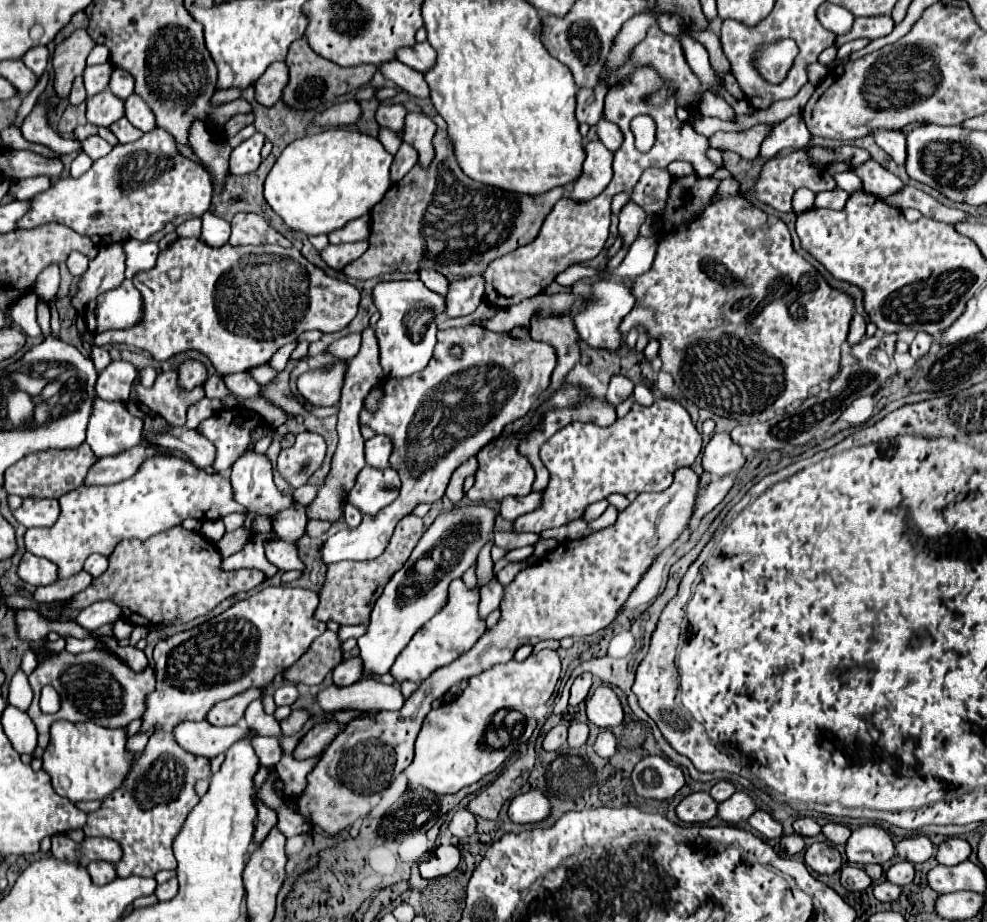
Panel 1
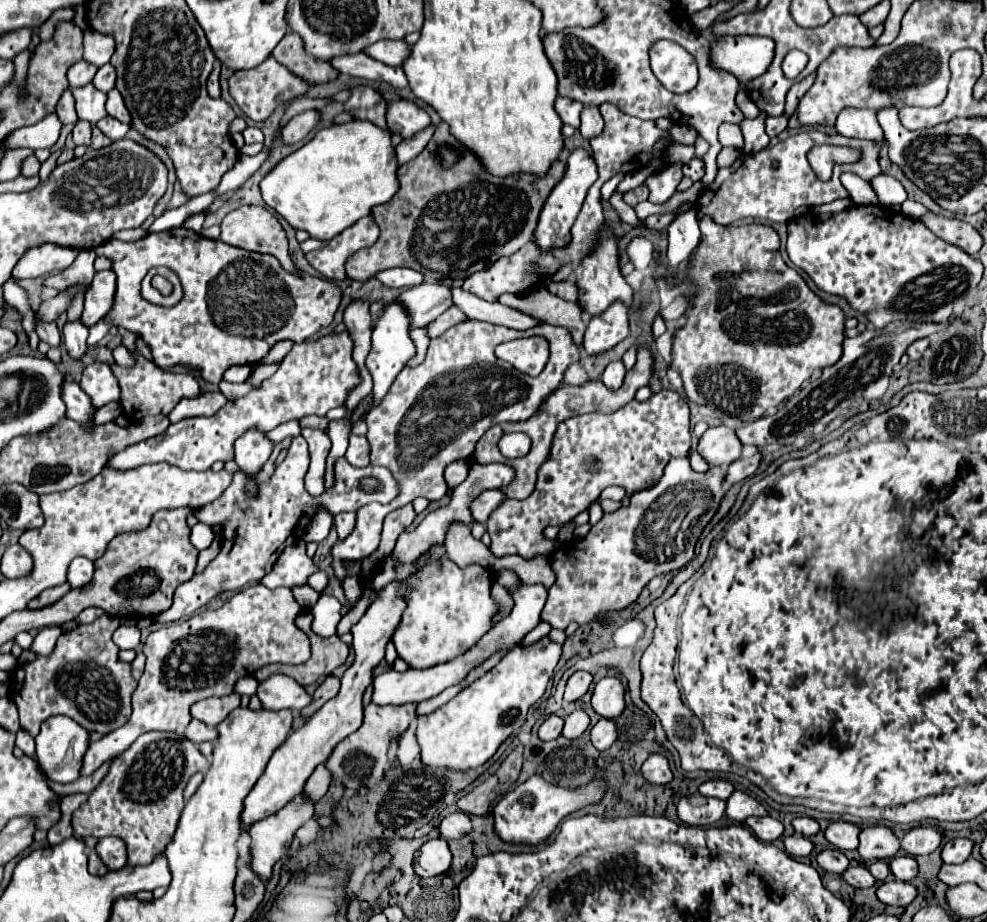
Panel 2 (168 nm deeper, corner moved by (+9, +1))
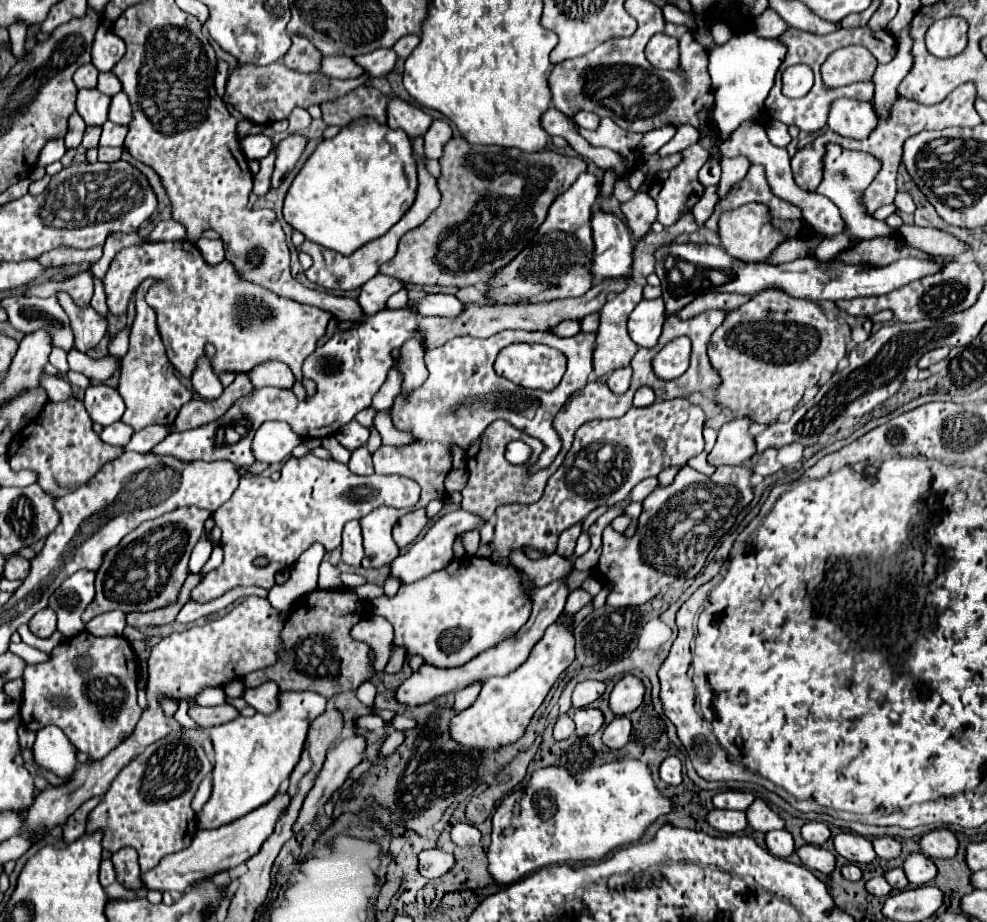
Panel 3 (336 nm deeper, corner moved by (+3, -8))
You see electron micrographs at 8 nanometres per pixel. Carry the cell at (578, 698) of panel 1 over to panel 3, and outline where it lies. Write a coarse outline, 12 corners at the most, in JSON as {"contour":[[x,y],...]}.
{"contour":[[603,681],[577,683],[573,707],[587,707],[605,693]]}

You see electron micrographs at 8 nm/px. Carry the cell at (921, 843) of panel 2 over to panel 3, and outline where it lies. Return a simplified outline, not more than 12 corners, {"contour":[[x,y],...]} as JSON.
{"contour":[[949,829],[921,837],[931,859],[955,857],[959,839]]}

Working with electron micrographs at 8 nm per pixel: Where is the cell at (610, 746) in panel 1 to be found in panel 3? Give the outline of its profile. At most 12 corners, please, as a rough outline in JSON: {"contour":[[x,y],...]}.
{"contour":[[615,717],[603,733],[609,749],[621,749],[631,735],[631,719]]}

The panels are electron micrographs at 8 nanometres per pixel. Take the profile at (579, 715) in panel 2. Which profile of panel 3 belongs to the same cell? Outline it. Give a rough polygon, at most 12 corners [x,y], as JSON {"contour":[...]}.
{"contour":[[587,707],[573,713],[579,737],[599,731],[605,719],[599,709]]}

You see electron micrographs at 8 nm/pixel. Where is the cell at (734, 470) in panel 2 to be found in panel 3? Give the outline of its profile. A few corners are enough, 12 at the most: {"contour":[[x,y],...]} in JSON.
{"contour":[[773,447],[751,457],[753,473],[773,475],[783,465]]}

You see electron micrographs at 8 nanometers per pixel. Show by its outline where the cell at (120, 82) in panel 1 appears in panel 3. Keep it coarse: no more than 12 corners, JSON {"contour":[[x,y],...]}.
{"contour":[[99,73],[97,89],[109,97],[121,91],[119,79]]}

